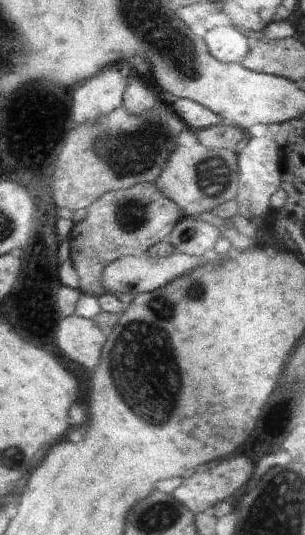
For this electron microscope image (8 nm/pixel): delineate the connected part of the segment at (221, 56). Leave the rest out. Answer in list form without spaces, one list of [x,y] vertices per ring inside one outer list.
[[[213,27],[205,35],[209,53],[219,61],[239,61],[247,53],[247,37],[235,27]]]

